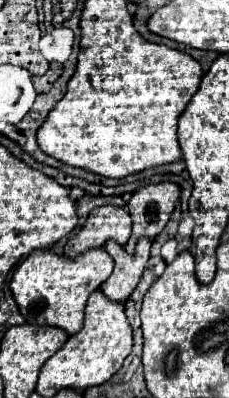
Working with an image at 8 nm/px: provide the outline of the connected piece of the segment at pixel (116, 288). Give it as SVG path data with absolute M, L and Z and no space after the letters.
M140 238L136 244L136 252L128 254L120 244L114 240L106 242L106 252L114 258L114 272L110 278L100 286L100 290L114 302L126 302L132 290L138 286L142 272L146 268L150 256L152 242L148 238Z

